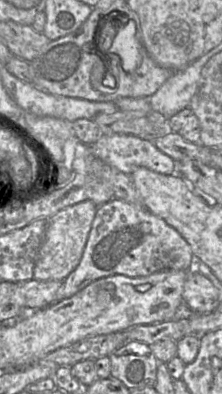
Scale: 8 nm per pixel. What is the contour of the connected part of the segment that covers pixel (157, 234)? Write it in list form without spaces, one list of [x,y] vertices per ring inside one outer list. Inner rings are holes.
[[[118,198],[99,205],[92,221],[86,245],[78,266],[62,281],[56,301],[67,299],[85,288],[91,282],[115,274],[128,277],[143,277],[162,270],[189,270],[193,262],[193,252],[184,237],[162,218],[144,207],[136,207]]]

